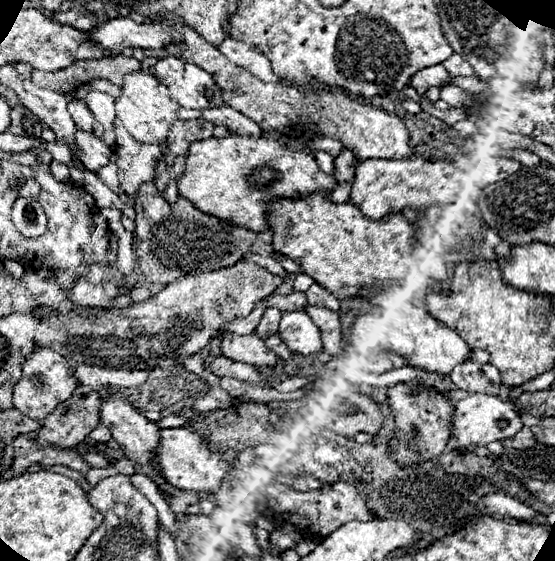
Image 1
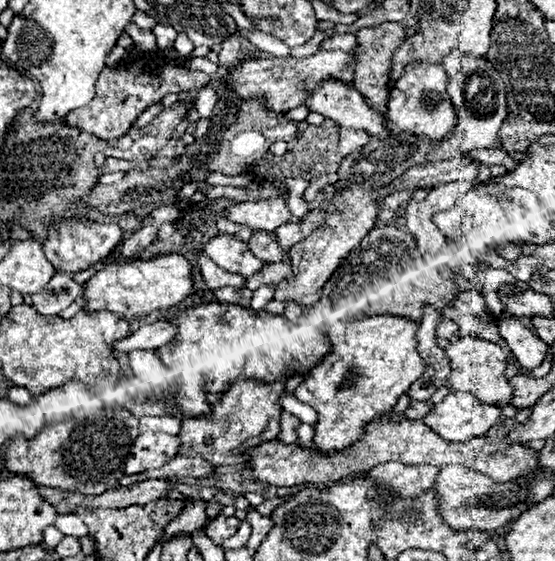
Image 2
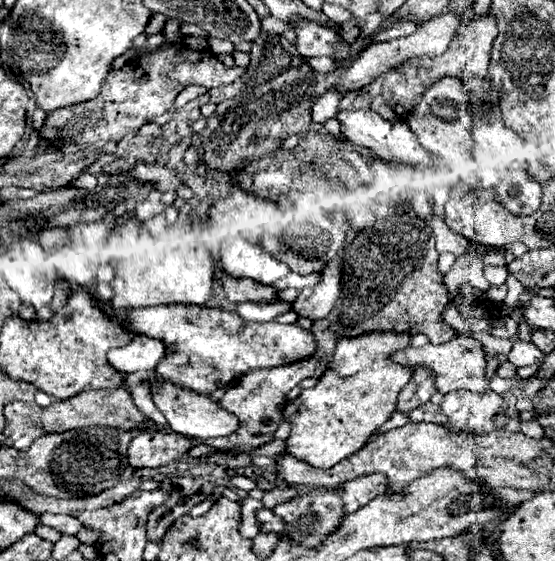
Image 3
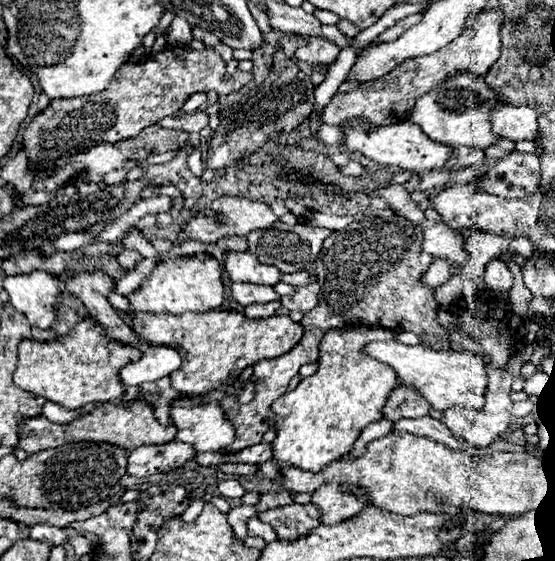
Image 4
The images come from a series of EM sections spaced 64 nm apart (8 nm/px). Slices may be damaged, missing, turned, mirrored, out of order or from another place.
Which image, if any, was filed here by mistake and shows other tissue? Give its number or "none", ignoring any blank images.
none

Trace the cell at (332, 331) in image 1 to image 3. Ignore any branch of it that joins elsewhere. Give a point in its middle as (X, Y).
(238, 290)

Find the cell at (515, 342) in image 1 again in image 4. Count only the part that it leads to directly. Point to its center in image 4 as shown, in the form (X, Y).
(81, 370)

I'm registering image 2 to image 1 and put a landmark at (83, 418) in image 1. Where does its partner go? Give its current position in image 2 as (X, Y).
(367, 80)

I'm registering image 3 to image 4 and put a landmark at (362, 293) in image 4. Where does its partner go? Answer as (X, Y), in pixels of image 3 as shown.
(378, 299)

